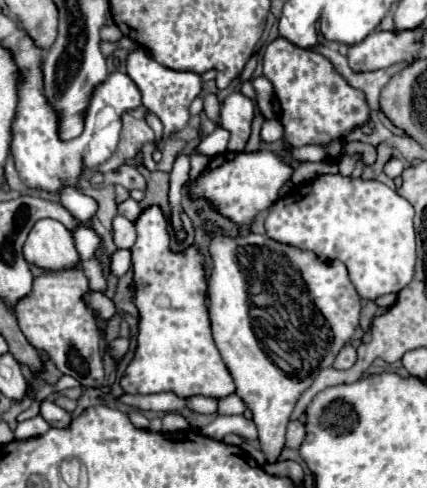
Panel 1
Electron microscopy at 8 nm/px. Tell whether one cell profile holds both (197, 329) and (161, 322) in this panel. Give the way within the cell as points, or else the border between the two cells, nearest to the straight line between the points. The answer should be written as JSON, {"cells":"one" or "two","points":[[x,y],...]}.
{"cells":"one","points":[[180,333]]}

